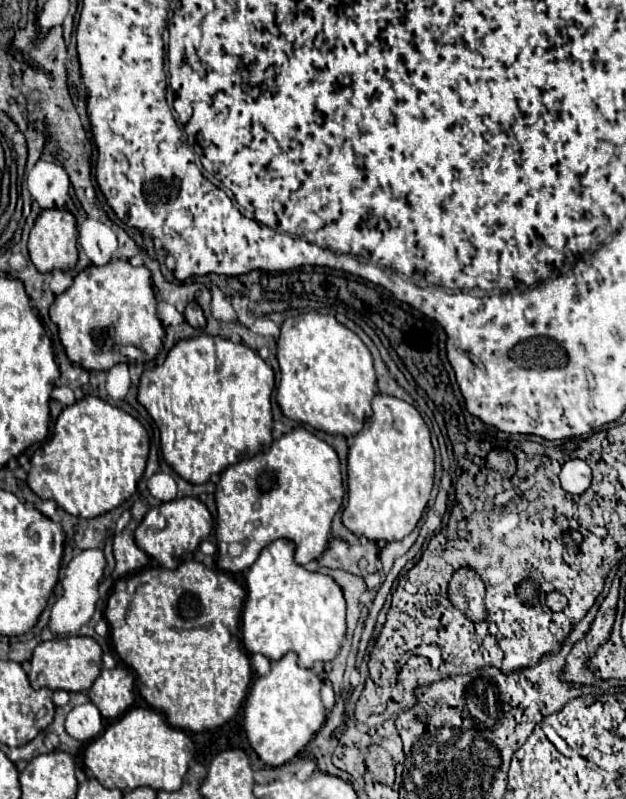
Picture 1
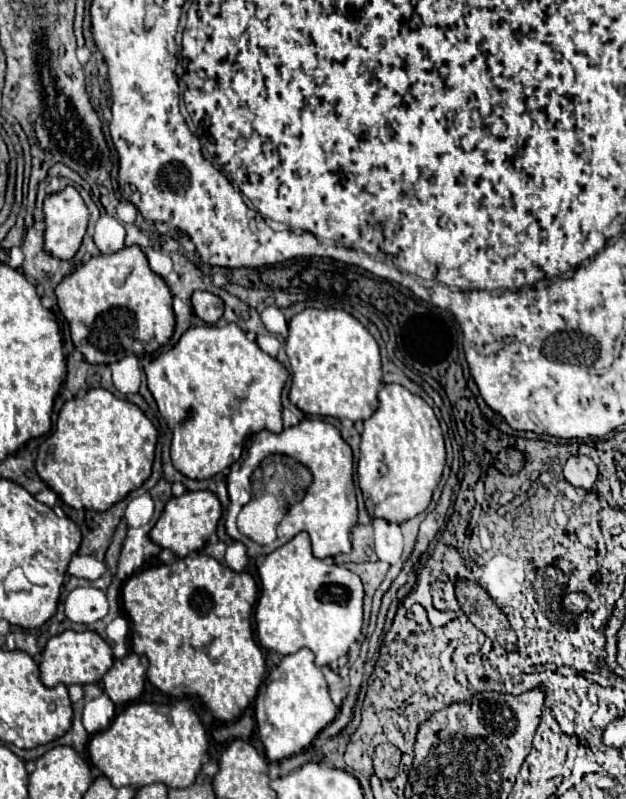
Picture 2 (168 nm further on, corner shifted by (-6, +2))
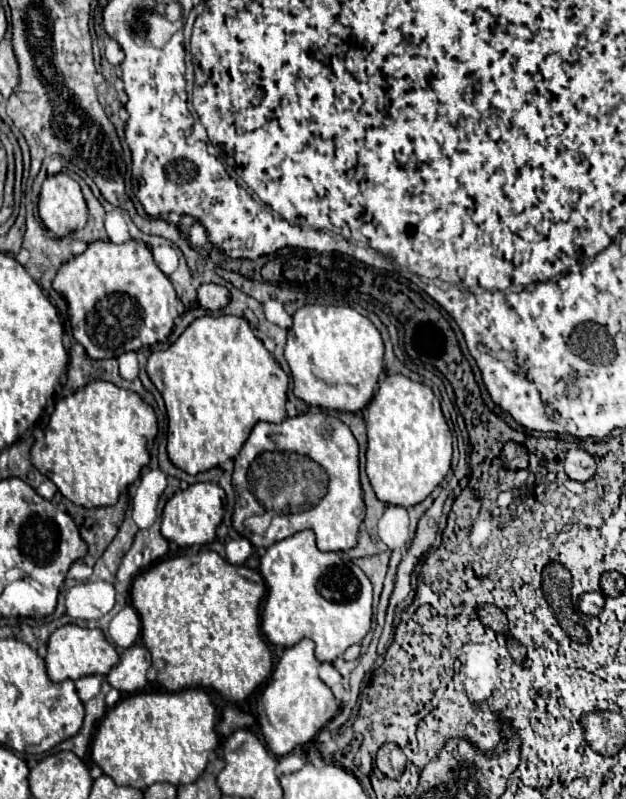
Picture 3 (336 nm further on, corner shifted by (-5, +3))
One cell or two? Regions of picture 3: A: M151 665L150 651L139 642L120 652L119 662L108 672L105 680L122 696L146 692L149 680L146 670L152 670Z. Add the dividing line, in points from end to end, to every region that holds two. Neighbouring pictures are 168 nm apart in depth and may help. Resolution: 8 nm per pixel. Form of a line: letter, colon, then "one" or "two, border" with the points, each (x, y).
A: one

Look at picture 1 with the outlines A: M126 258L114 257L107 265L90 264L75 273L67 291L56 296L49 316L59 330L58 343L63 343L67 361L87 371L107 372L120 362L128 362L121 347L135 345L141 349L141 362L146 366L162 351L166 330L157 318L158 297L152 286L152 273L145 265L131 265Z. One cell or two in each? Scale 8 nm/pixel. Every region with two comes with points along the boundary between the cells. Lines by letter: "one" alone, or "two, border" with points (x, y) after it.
A: one

